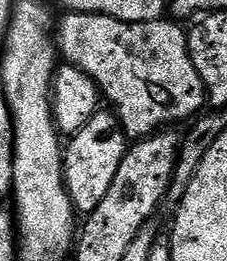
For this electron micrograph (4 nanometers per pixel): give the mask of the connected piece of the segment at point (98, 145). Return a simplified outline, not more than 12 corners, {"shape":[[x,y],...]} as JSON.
{"shape":[[111,111],[66,142],[63,174],[76,214],[105,199],[129,138]]}

